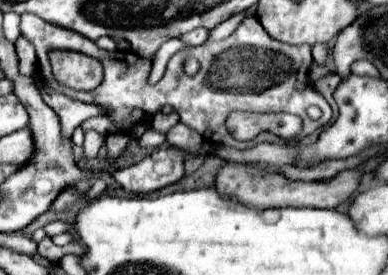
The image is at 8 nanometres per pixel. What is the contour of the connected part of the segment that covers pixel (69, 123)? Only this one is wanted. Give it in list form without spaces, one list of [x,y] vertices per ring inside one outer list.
[[[37,80],[37,86],[41,88],[41,94],[43,94],[43,100],[53,108],[53,112],[59,116],[61,120],[61,128],[63,128],[63,138],[71,138],[73,130],[87,118],[91,116],[99,116],[103,114],[101,108],[93,106],[93,104],[83,104],[83,102],[77,102],[77,100],[71,100],[47,86],[43,86],[41,80]]]

